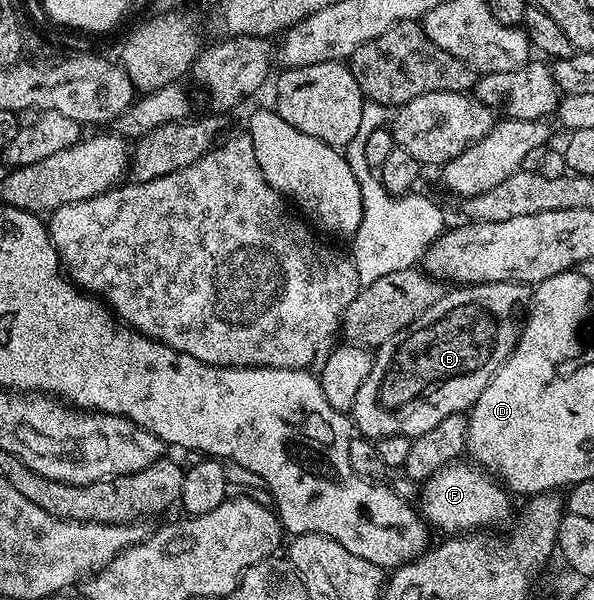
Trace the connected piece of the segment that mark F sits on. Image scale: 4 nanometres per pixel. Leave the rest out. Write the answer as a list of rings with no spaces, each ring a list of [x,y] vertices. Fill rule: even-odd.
[[[457,461],[447,463],[438,473],[434,473],[430,478],[423,480],[420,491],[420,503],[418,510],[424,517],[429,528],[445,531],[443,534],[448,537],[455,537],[461,533],[476,533],[481,529],[492,529],[495,523],[500,523],[508,515],[509,492],[503,486],[498,485],[497,480],[489,475],[483,467],[475,462]]]

